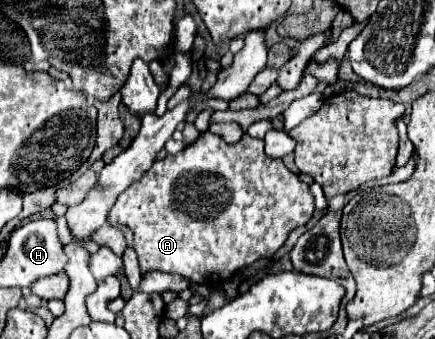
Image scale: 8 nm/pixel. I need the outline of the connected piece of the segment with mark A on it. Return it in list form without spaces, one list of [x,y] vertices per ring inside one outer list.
[[[210,131],[201,133],[195,143],[183,148],[179,154],[175,156],[165,156],[163,160],[159,160],[157,164],[153,164],[143,176],[141,180],[137,180],[135,184],[131,184],[131,188],[127,188],[127,192],[123,192],[113,210],[109,212],[109,222],[111,224],[125,224],[127,228],[131,228],[133,232],[133,238],[135,238],[135,252],[139,256],[139,266],[141,266],[141,276],[147,276],[149,272],[175,272],[179,276],[185,276],[189,282],[195,282],[195,284],[209,284],[209,286],[215,286],[215,284],[221,284],[225,282],[227,278],[231,278],[237,270],[257,262],[259,258],[271,258],[287,240],[289,232],[297,226],[305,226],[311,216],[315,212],[315,204],[313,204],[313,196],[309,192],[309,184],[301,182],[299,176],[295,176],[293,172],[289,172],[285,168],[285,164],[281,160],[273,160],[269,156],[265,156],[263,152],[263,140],[257,140],[257,138],[251,138],[251,136],[243,136],[237,144],[227,144],[223,142],[221,138]]]

